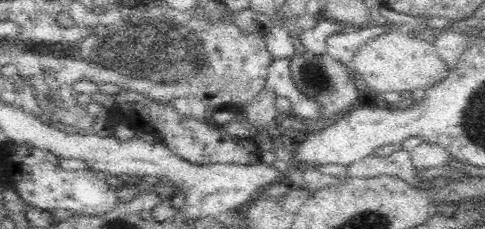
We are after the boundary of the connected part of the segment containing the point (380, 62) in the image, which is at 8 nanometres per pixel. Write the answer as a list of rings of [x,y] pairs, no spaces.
[[[386,31],[386,33],[369,39],[360,45],[350,62],[350,68],[366,82],[368,92],[386,94],[387,91],[414,91],[421,93],[438,85],[450,73],[446,62],[437,54],[436,48],[420,35],[407,31]]]

